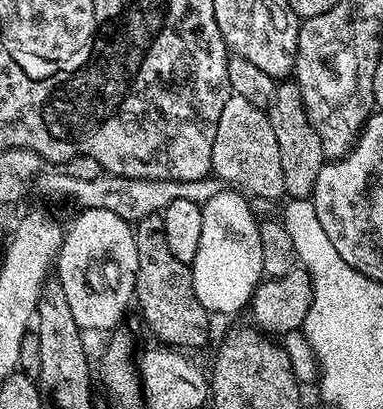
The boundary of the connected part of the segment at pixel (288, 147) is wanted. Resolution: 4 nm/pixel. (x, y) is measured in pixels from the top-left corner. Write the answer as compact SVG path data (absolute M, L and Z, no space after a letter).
M281 81L276 84L273 99L267 108L272 132L279 143L280 164L283 167L284 194L289 199L310 198L315 189L315 177L319 177L319 169L327 162L323 153L322 142L315 133L315 128L307 117L303 97L296 82Z

